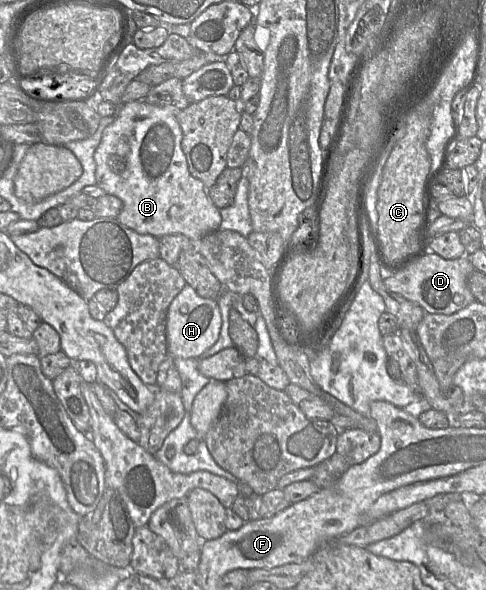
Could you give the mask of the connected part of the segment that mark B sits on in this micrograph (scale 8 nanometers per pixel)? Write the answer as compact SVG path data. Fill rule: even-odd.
M135 100L118 105L115 120L103 131L101 142L94 153L96 185L106 194L121 199L123 206L117 219L139 234L161 237L183 234L194 243L206 234L220 228L221 215L210 200L202 181L194 178L188 169L187 159L181 149L182 129L177 120L181 110L165 108Z

